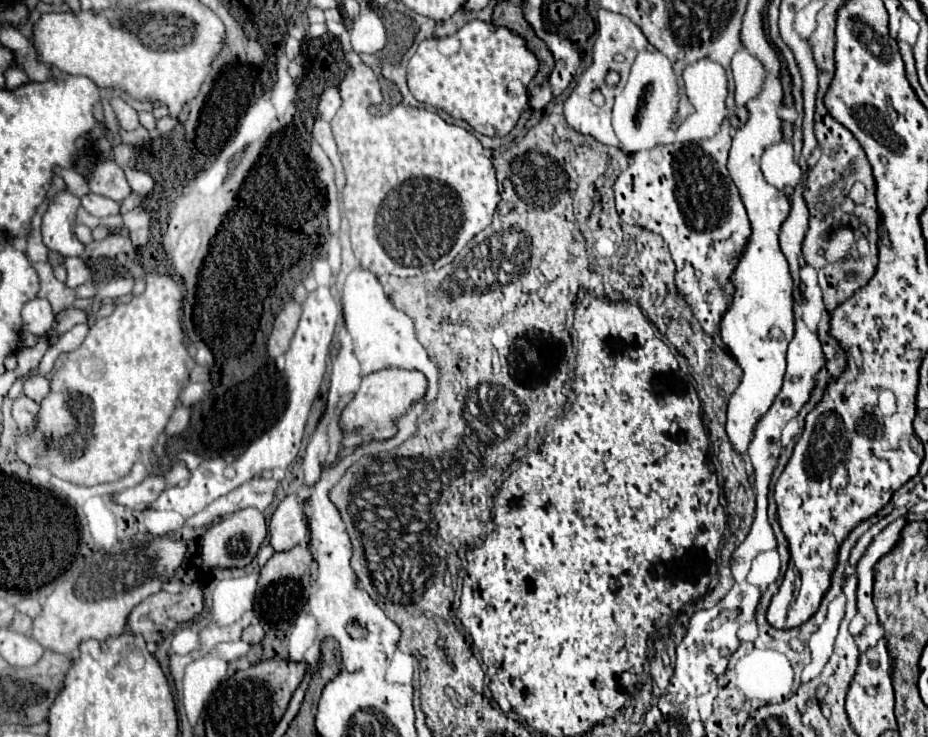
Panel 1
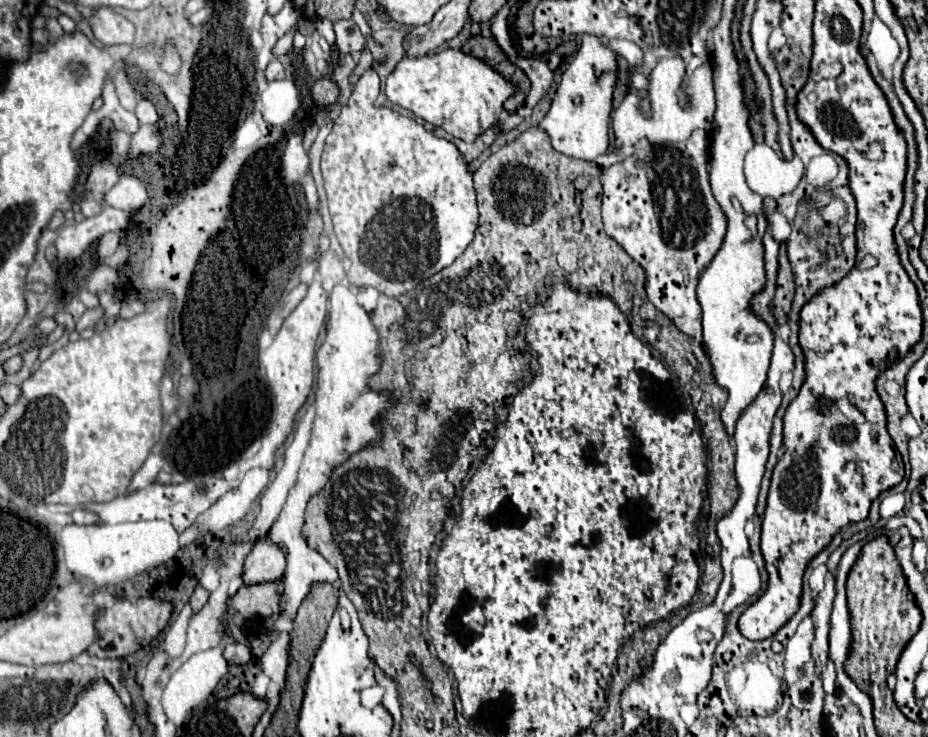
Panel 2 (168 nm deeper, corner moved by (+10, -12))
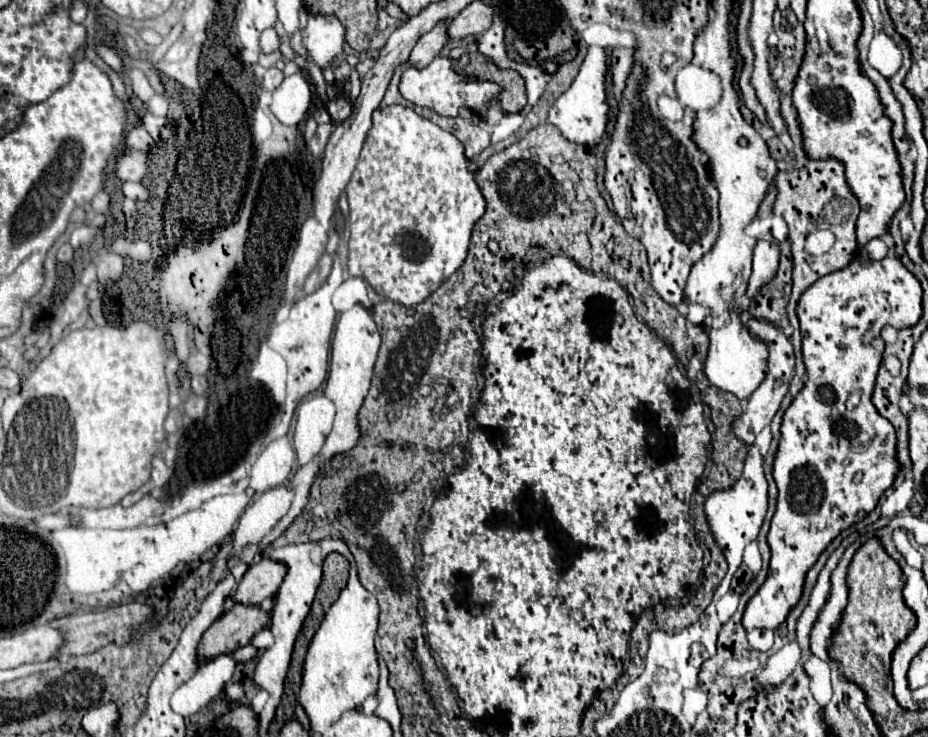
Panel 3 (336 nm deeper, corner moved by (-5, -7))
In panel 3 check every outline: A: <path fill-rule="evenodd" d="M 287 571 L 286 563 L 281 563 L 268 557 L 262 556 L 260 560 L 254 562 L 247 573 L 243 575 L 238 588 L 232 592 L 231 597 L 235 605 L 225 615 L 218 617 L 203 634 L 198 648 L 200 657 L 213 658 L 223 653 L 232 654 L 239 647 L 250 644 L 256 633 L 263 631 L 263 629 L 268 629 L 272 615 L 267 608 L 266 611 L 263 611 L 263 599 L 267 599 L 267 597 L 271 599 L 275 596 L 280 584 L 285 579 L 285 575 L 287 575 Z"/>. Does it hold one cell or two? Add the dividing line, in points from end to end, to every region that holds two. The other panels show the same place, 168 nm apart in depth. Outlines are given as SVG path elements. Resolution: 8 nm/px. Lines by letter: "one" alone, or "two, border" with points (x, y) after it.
A: two, border (235, 602), (249, 604), (262, 605)

